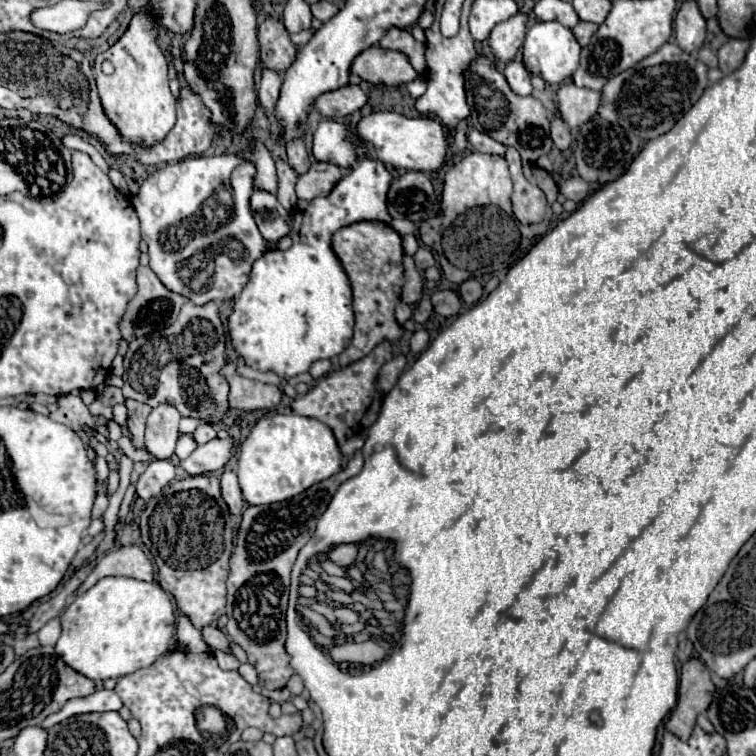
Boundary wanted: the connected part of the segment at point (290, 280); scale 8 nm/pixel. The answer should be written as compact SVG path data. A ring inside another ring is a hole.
M367 157L359 161L351 171L335 183L327 197L315 197L311 201L297 201L293 215L291 237L293 245L287 251L269 249L261 255L251 269L249 283L245 289L233 299L233 311L227 319L229 335L233 341L235 353L243 359L245 365L257 371L277 373L281 379L291 379L299 373L311 369L311 365L319 359L337 357L353 339L353 311L351 311L351 287L349 279L331 249L331 235L351 223L359 221L383 221L391 223L391 215L387 211L387 191L393 183L393 175L387 165L375 157Z

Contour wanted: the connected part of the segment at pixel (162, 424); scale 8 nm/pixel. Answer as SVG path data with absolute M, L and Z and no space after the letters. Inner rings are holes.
M159 403L151 409L147 417L145 447L157 459L169 459L175 453L175 443L179 437L179 419L181 413L169 405Z

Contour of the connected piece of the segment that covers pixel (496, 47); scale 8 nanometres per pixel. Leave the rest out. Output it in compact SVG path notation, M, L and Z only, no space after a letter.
M519 11L507 21L497 23L497 27L491 31L489 37L489 45L495 57L503 61L511 61L517 55L519 47L523 45L525 33L527 33L527 13Z

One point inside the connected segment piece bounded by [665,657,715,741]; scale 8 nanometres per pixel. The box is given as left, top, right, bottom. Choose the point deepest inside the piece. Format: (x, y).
(696, 689)

